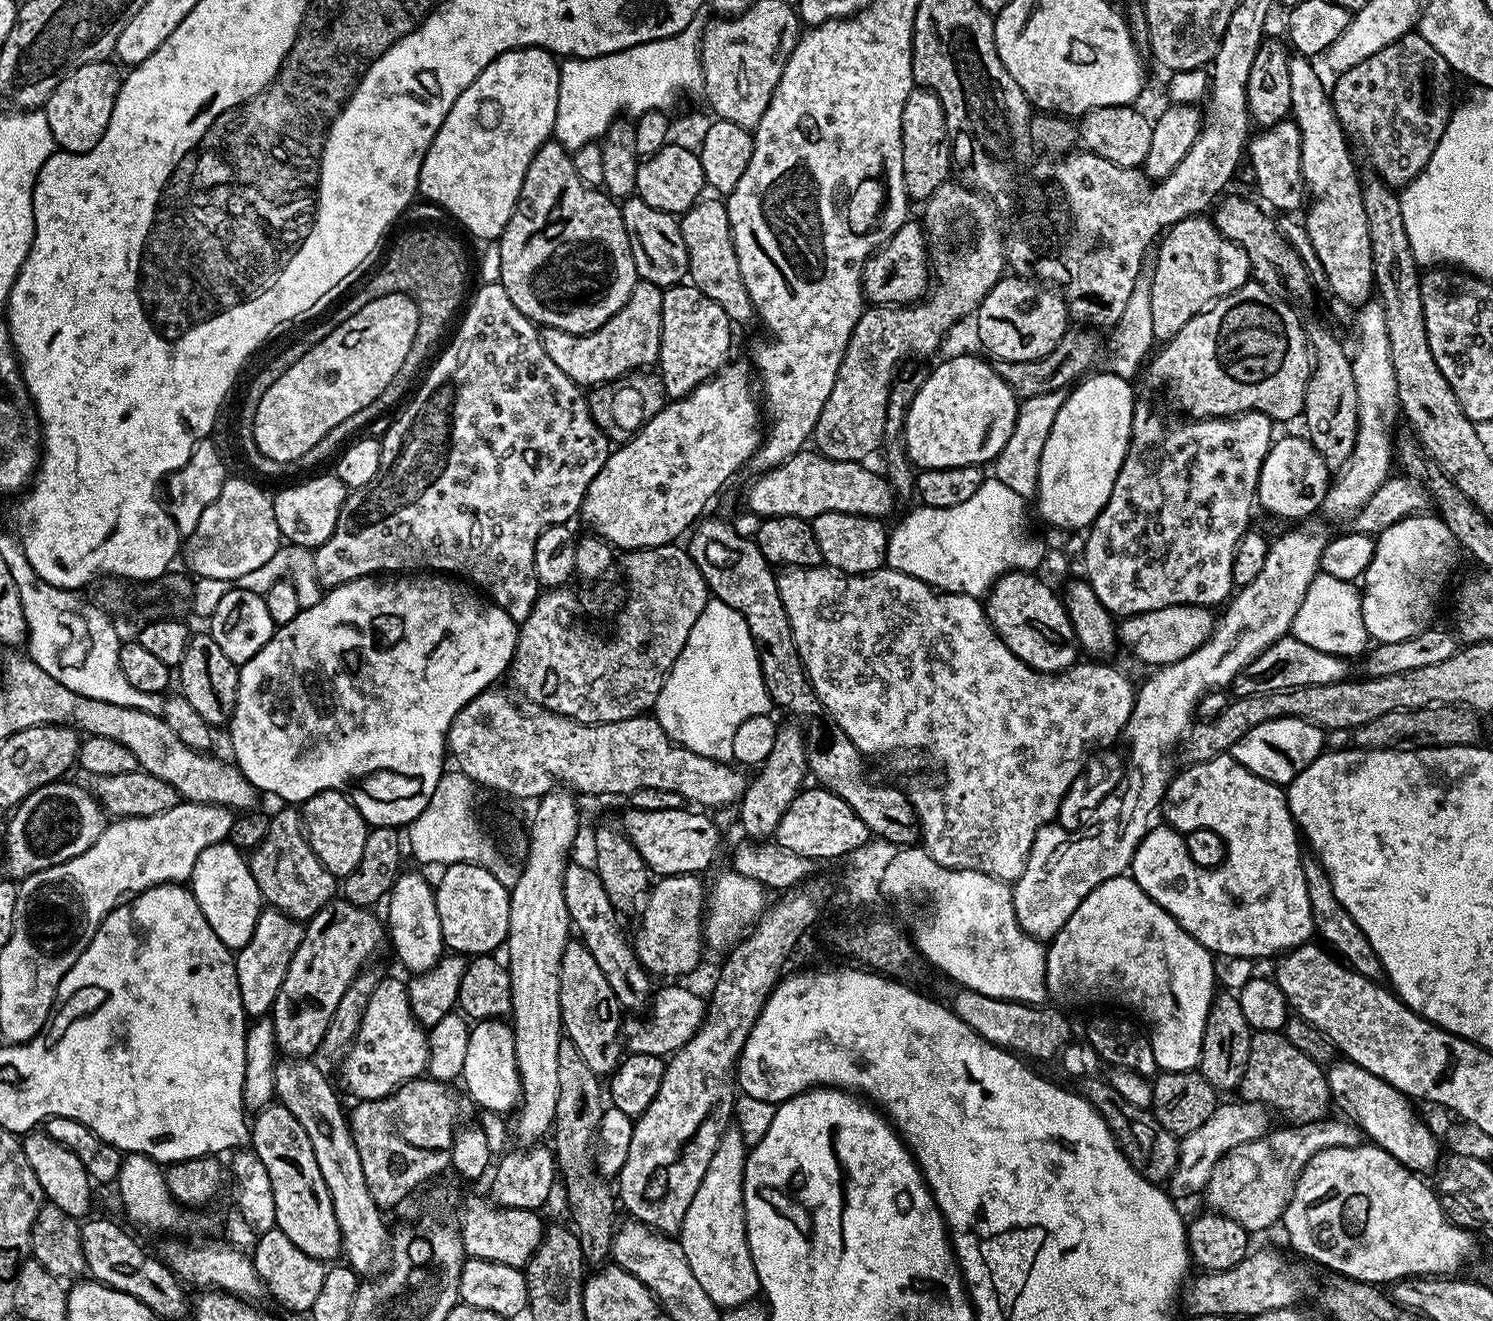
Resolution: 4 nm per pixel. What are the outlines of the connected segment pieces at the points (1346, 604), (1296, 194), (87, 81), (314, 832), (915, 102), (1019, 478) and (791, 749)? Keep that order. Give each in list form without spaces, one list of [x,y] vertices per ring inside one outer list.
[[[1321,571],[1310,582],[1302,598],[1294,616],[1291,635],[1296,636],[1298,642],[1306,642],[1306,646],[1314,646],[1314,650],[1326,650],[1335,656],[1353,658],[1360,651],[1363,653],[1369,647],[1370,637],[1362,618],[1361,595],[1361,589],[1353,581],[1334,578]]]
[[[1292,118],[1279,120],[1274,126],[1257,131],[1247,143],[1246,160],[1254,166],[1254,188],[1260,191],[1265,205],[1273,204],[1280,212],[1296,212],[1305,207],[1306,185],[1300,165],[1300,134]]]
[[[107,59],[96,60],[92,64],[83,64],[60,77],[58,86],[50,94],[50,98],[42,105],[42,111],[46,122],[50,126],[50,134],[56,139],[57,149],[79,154],[88,152],[106,134],[106,126],[110,126],[110,114],[114,114],[114,102],[120,93],[120,81],[122,72],[115,63]]]
[[[319,792],[304,801],[302,815],[304,831],[307,832],[310,846],[314,854],[318,854],[322,866],[326,866],[326,870],[330,870],[338,878],[348,876],[350,870],[358,866],[358,858],[362,858],[362,846],[366,846],[370,827],[359,810],[343,792]]]
[[[917,87],[906,98],[902,114],[902,170],[904,171],[904,189],[913,201],[925,202],[949,179],[953,167],[948,127],[942,110],[942,102],[928,91]]]
[[[1056,389],[1021,401],[1017,407],[1015,428],[1011,438],[1007,440],[1006,446],[993,463],[993,477],[1025,500],[1035,497],[1042,450],[1057,418],[1058,410],[1064,404],[1064,397],[1065,393]]]
[[[781,723],[776,729],[774,750],[770,750],[757,772],[760,773],[751,777],[748,787],[744,789],[744,795],[738,801],[740,824],[748,835],[745,837],[772,838],[776,835],[778,822],[782,822],[782,814],[786,814],[790,802],[794,802],[794,798],[805,787],[804,776],[809,775],[805,733],[801,729],[799,732],[792,724]]]

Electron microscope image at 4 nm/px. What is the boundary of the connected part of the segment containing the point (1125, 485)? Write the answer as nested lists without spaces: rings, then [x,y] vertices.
[[[1144,406],[1137,407],[1134,418],[1132,419],[1132,440],[1128,444],[1128,453],[1122,462],[1122,470],[1118,470],[1118,482],[1114,482],[1114,490],[1110,494],[1110,502],[1106,502],[1104,509],[1098,514],[1098,518],[1092,523],[1091,528],[1087,529],[1086,536],[1088,541],[1084,544],[1084,572],[1083,575],[1088,581],[1088,585],[1094,590],[1094,594],[1098,594],[1098,602],[1102,602],[1102,606],[1106,606],[1106,610],[1115,614],[1120,618],[1127,618],[1129,616],[1137,616],[1143,612],[1150,610],[1162,610],[1166,606],[1178,606],[1179,604],[1199,604],[1201,606],[1217,606],[1216,604],[1223,605],[1225,601],[1233,595],[1234,585],[1232,583],[1232,567],[1234,566],[1234,554],[1236,553],[1236,544],[1244,537],[1245,532],[1249,531],[1250,524],[1248,519],[1252,516],[1252,504],[1254,508],[1254,497],[1257,495],[1260,487],[1260,467],[1264,464],[1264,459],[1268,453],[1269,448],[1274,443],[1274,435],[1272,436],[1272,428],[1274,422],[1266,414],[1261,412],[1245,412],[1238,416],[1231,418],[1213,418],[1210,420],[1193,420],[1191,418],[1183,421],[1185,424],[1167,424],[1162,417],[1156,412],[1151,412],[1150,409]]]

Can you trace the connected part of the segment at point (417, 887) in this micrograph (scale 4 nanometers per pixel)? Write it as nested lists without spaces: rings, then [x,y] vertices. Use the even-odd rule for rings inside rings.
[[[405,871],[397,876],[396,885],[386,897],[388,920],[386,916],[386,936],[392,940],[396,956],[409,968],[409,973],[417,974],[430,970],[446,949],[442,938],[442,922],[438,922],[438,906],[433,885],[427,884],[416,872]]]

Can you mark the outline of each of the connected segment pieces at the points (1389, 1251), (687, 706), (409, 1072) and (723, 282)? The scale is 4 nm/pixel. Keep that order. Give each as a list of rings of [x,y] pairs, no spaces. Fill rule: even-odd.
[[[1371,1142],[1361,1143],[1355,1148],[1324,1148],[1302,1170],[1302,1174],[1296,1183],[1294,1194],[1286,1206],[1282,1217],[1282,1228],[1288,1231],[1288,1240],[1304,1256],[1317,1260],[1322,1267],[1328,1268],[1331,1264],[1337,1264],[1344,1268],[1348,1264],[1346,1276],[1352,1280],[1363,1280],[1366,1283],[1379,1286],[1387,1285],[1389,1282],[1400,1281],[1411,1277],[1447,1277],[1449,1274],[1456,1274],[1460,1267],[1472,1256],[1472,1232],[1467,1228],[1460,1228],[1448,1220],[1446,1214],[1440,1209],[1440,1197],[1427,1184],[1427,1179],[1421,1178],[1402,1162],[1398,1162],[1384,1148],[1377,1148]]]
[[[709,599],[690,630],[690,638],[686,638],[682,654],[664,679],[654,709],[656,720],[675,743],[711,760],[728,762],[738,726],[746,718],[769,715],[772,707],[746,618],[722,601]]]
[[[381,979],[370,1006],[362,1018],[362,1026],[352,1040],[352,1047],[343,1053],[340,1076],[356,1095],[357,1101],[377,1100],[396,1091],[396,1087],[425,1075],[428,1067],[429,1033],[414,1018],[405,981]]]
[[[720,198],[712,199],[716,200],[697,200],[689,212],[679,217],[682,242],[686,242],[688,255],[688,276],[694,287],[710,298],[710,302],[718,302],[718,306],[726,310],[733,325],[740,326],[753,319],[752,299],[742,282],[742,270],[738,270],[738,254],[732,241],[727,203]]]

